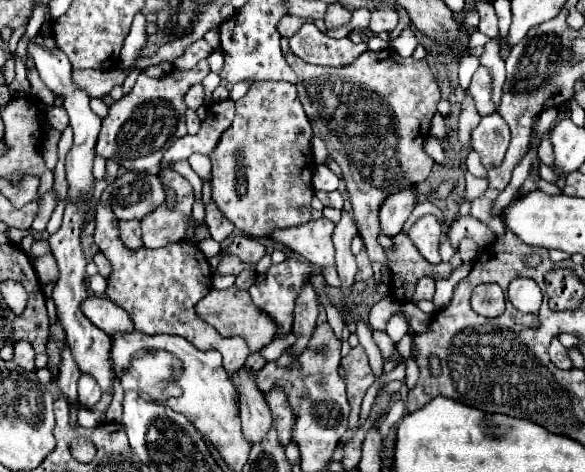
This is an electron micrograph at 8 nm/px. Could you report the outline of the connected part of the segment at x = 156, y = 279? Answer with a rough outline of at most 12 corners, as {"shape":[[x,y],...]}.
{"shape":[[97,206],[95,244],[111,262],[107,298],[145,334],[219,350],[227,372],[251,354],[195,314],[211,266],[191,240],[121,244]]}

